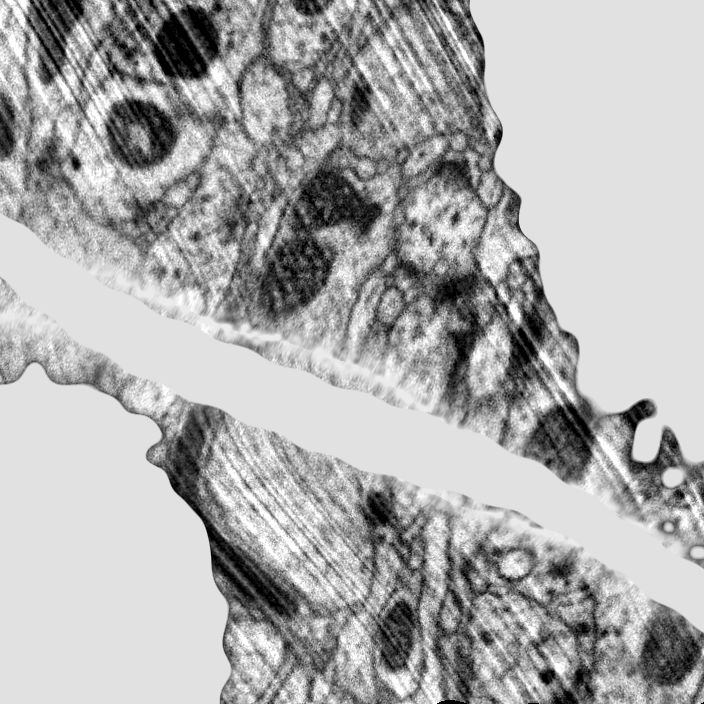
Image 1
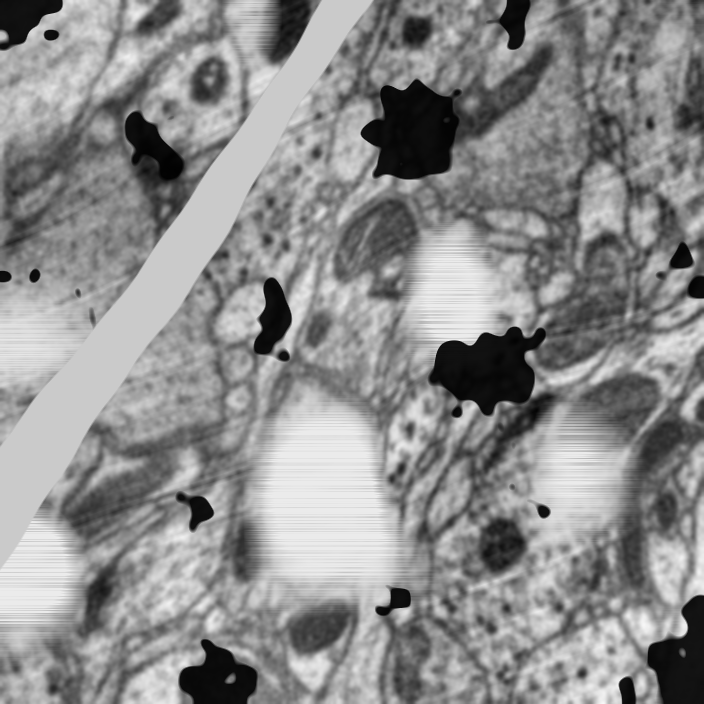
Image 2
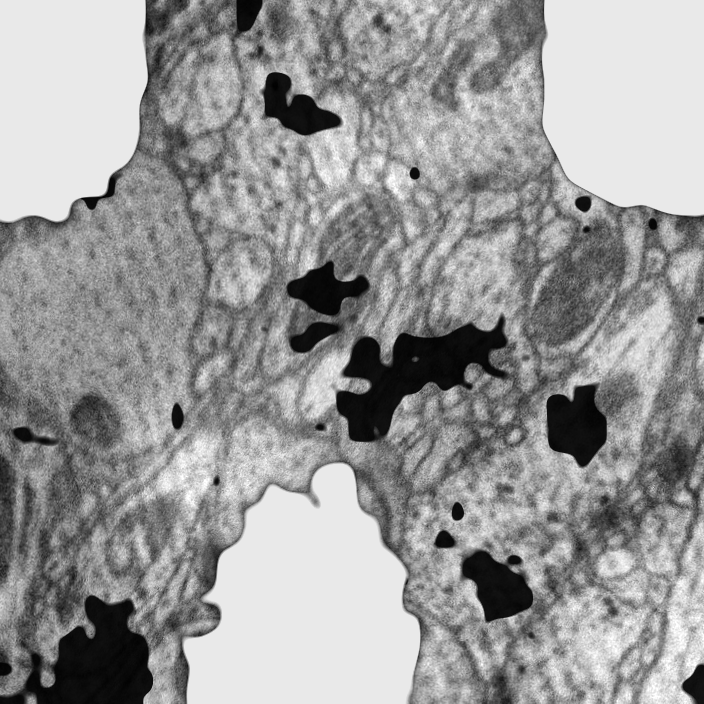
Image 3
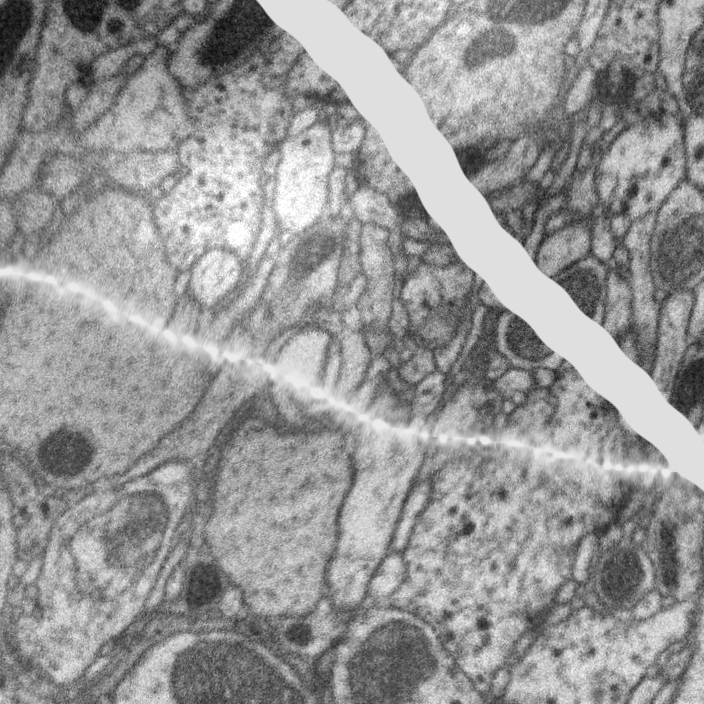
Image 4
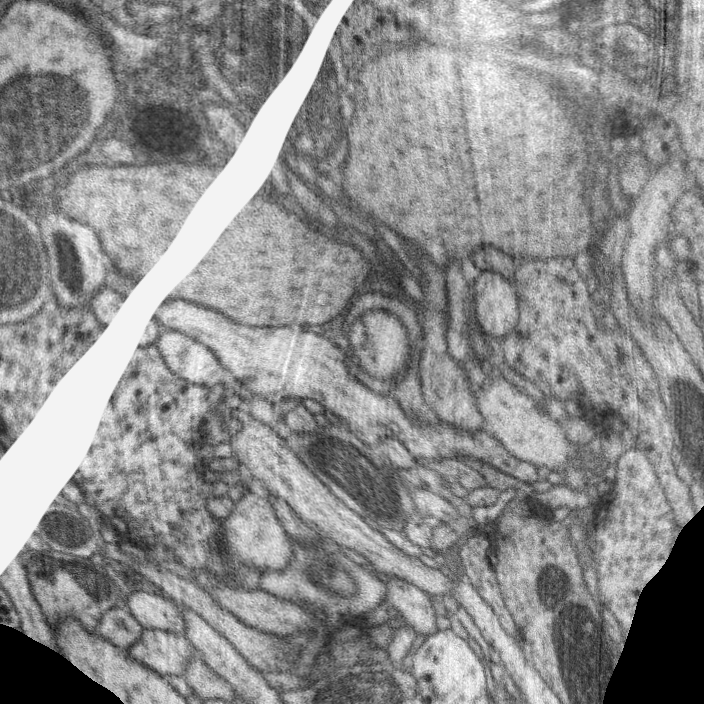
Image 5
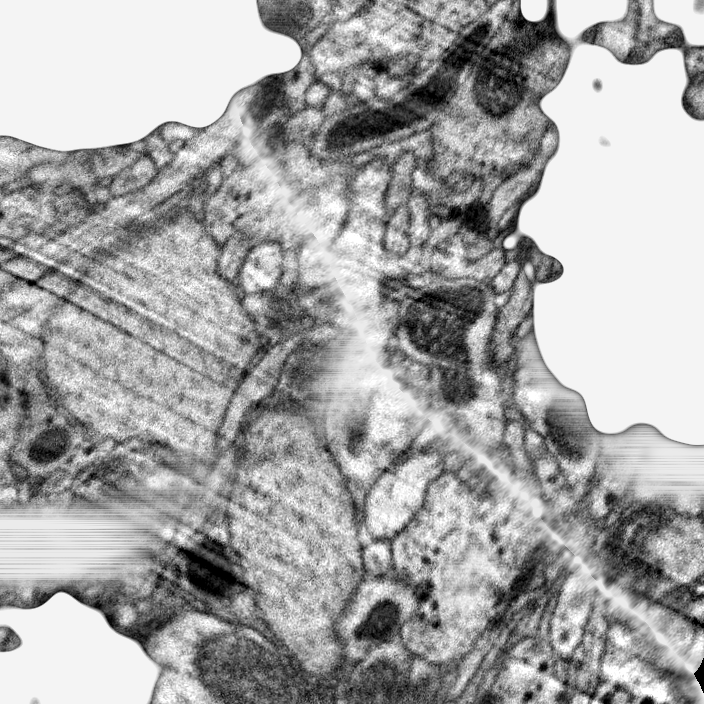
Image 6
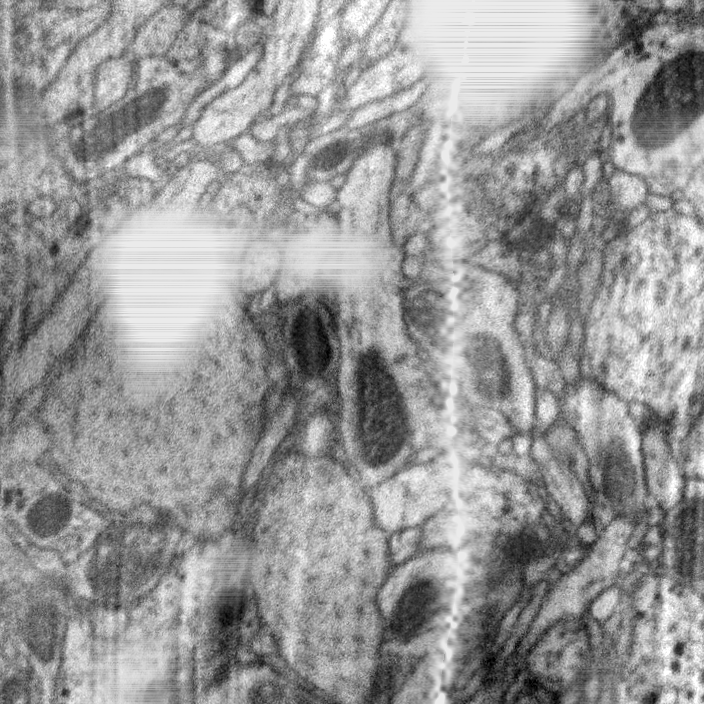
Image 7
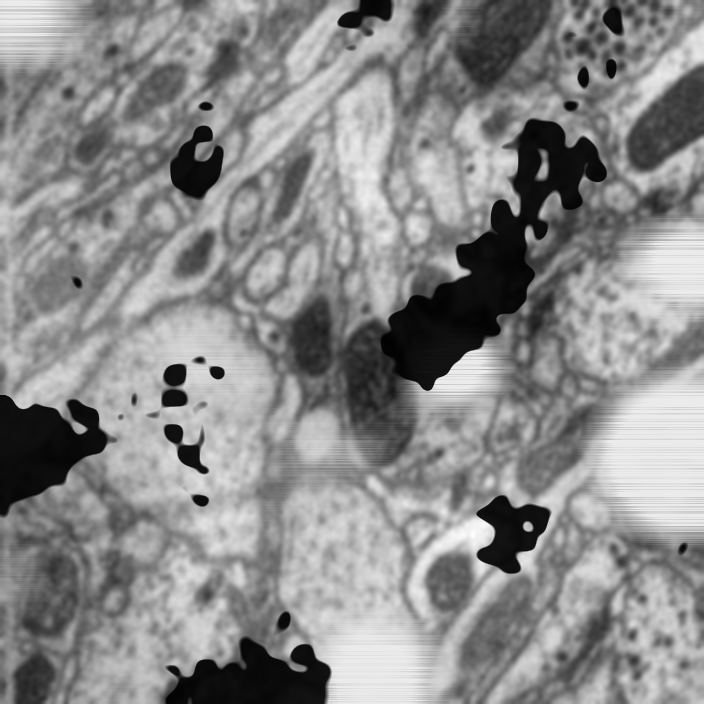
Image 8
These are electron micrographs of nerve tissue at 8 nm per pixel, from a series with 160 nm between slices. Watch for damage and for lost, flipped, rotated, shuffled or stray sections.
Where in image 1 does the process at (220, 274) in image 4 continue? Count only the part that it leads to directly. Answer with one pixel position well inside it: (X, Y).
(146, 401)

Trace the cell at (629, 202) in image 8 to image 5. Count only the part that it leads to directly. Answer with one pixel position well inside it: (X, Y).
(415, 608)

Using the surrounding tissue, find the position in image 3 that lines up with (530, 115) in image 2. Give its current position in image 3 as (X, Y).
(503, 104)

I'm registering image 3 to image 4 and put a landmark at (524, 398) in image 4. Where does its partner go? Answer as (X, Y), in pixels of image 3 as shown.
(539, 395)

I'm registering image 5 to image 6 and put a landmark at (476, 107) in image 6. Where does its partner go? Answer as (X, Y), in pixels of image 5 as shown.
(550, 567)

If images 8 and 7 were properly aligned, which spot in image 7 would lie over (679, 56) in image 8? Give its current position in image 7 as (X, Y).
(676, 32)

